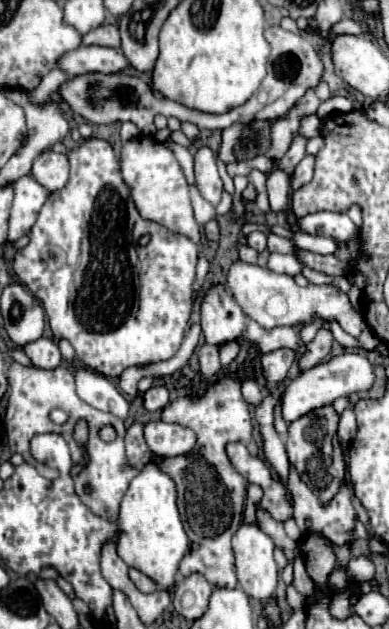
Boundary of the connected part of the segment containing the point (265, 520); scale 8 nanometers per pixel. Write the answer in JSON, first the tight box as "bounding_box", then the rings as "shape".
{"bounding_box":[256,505,296,559],"shape":[[[256,505],[256,517],[258,517],[258,527],[260,527],[278,547],[282,547],[282,549],[286,551],[286,557],[288,557],[288,559],[294,559],[294,547],[296,547],[296,543],[284,533],[282,523],[280,523],[280,521],[274,521],[274,519],[270,517],[270,513],[268,513],[262,505]]]}

